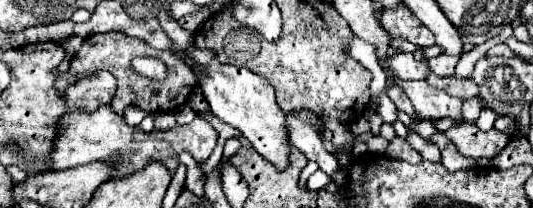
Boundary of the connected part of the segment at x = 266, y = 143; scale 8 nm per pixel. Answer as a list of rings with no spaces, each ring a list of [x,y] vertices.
[[[192,46],[184,54],[184,64],[190,70],[198,70],[198,86],[204,94],[204,98],[210,104],[210,110],[216,118],[220,118],[226,124],[232,124],[238,128],[254,146],[256,152],[260,152],[266,160],[276,164],[278,168],[284,168],[288,164],[288,152],[290,144],[284,132],[284,112],[274,100],[274,88],[262,80],[262,76],[256,76],[254,72],[246,70],[244,66],[232,66],[222,64],[214,52],[198,50]]]

